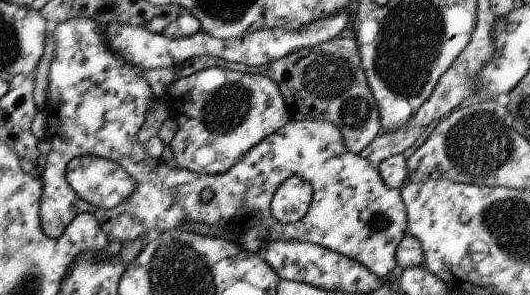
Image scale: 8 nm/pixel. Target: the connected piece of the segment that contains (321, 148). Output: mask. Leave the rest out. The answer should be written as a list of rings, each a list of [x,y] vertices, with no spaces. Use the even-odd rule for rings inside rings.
[[[79,16],[79,18],[71,18],[67,22],[61,22],[52,27],[53,29],[53,39],[55,40],[55,58],[51,64],[51,69],[49,72],[49,89],[48,89],[48,101],[45,107],[45,114],[48,119],[48,130],[49,136],[51,136],[51,146],[52,150],[48,155],[48,166],[43,176],[45,182],[45,195],[44,202],[41,202],[41,218],[44,219],[44,230],[46,234],[53,239],[62,238],[65,235],[65,232],[69,229],[69,226],[73,223],[73,220],[85,212],[89,212],[96,216],[96,219],[99,220],[101,230],[105,232],[105,235],[108,238],[108,242],[119,240],[121,246],[133,242],[135,238],[139,238],[141,234],[145,232],[169,232],[169,230],[185,230],[185,224],[191,224],[193,222],[201,222],[201,224],[209,224],[209,226],[219,226],[223,232],[223,237],[229,237],[230,239],[235,239],[239,234],[244,235],[250,229],[255,227],[265,227],[268,230],[266,237],[263,237],[262,244],[269,244],[269,242],[309,242],[325,249],[336,251],[338,254],[344,255],[346,258],[355,260],[363,264],[368,268],[369,271],[372,271],[373,274],[379,276],[379,278],[386,277],[389,272],[395,271],[398,269],[396,264],[396,251],[400,247],[400,243],[404,241],[408,233],[408,212],[405,207],[403,196],[400,194],[399,189],[392,189],[384,183],[384,180],[381,179],[380,170],[375,164],[370,164],[368,159],[365,159],[363,154],[353,154],[352,151],[349,151],[347,147],[344,146],[343,132],[340,131],[340,128],[335,126],[328,121],[297,121],[291,120],[284,129],[277,130],[277,133],[274,133],[272,136],[265,138],[264,141],[258,146],[253,146],[252,150],[249,150],[248,154],[245,154],[244,158],[241,158],[241,162],[237,162],[236,166],[233,166],[232,170],[229,170],[228,173],[209,175],[209,174],[198,174],[186,169],[181,168],[171,168],[160,158],[152,157],[145,150],[143,144],[137,140],[137,132],[143,127],[145,123],[147,114],[150,112],[150,107],[152,106],[153,99],[155,99],[155,94],[151,90],[147,80],[142,76],[142,70],[133,64],[133,62],[125,62],[125,58],[121,54],[117,54],[111,46],[109,46],[107,30],[105,26],[96,22],[93,18],[85,18],[85,16]],[[83,156],[95,156],[101,159],[107,159],[108,161],[113,161],[119,166],[123,167],[129,175],[132,175],[133,178],[137,180],[138,189],[129,200],[116,208],[111,208],[107,210],[102,210],[100,207],[95,207],[91,203],[87,203],[78,193],[72,184],[68,180],[68,169],[77,158]],[[297,176],[299,179],[304,179],[305,182],[309,182],[312,187],[312,205],[309,208],[308,214],[301,218],[298,222],[295,223],[281,223],[277,219],[271,210],[272,199],[276,196],[276,192],[280,189],[280,186],[284,184],[285,181],[288,181],[289,178]],[[205,188],[211,188],[214,192],[214,198],[211,202],[204,203],[201,200],[201,192]]]

